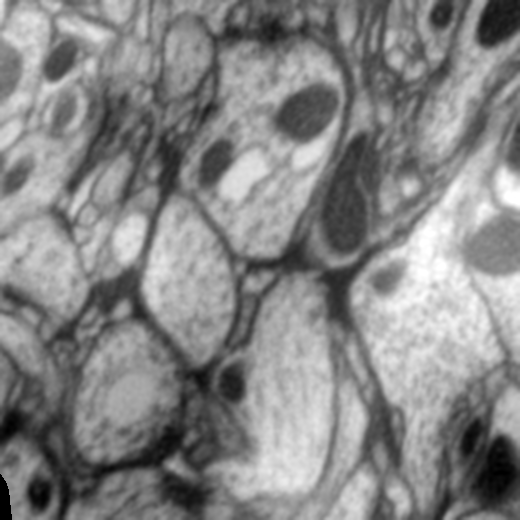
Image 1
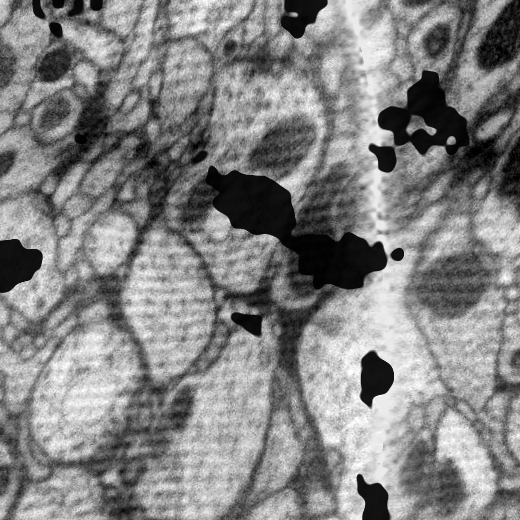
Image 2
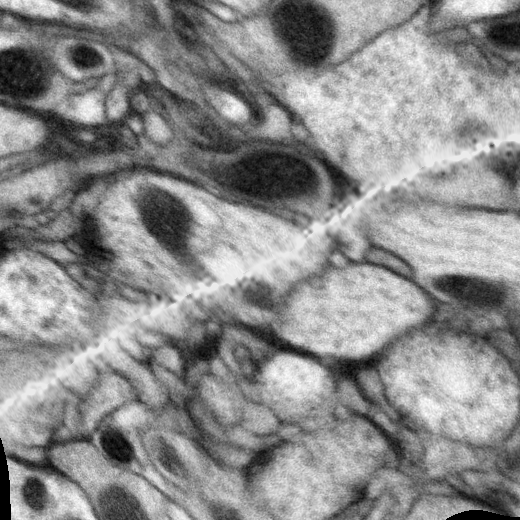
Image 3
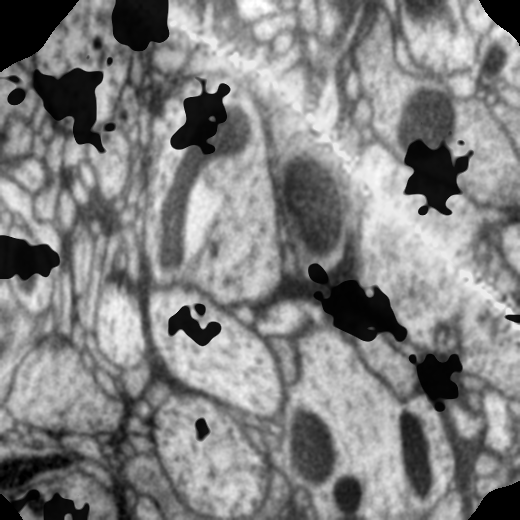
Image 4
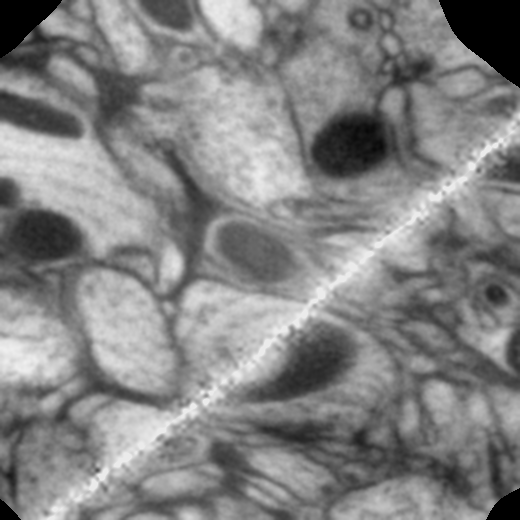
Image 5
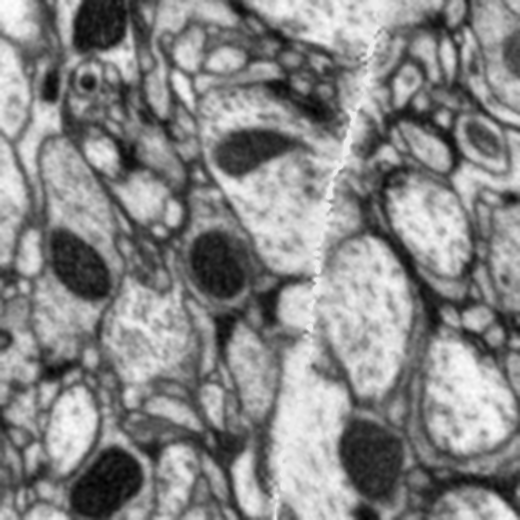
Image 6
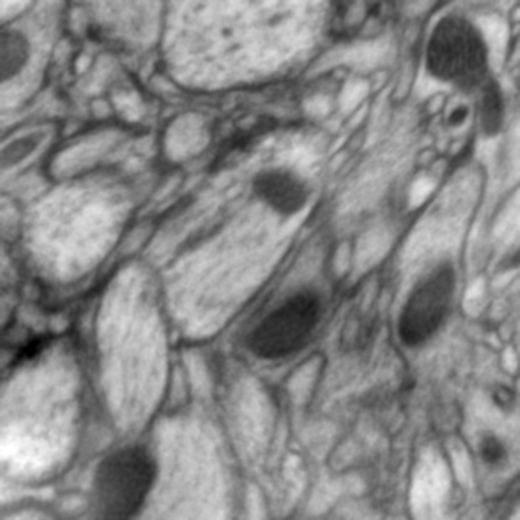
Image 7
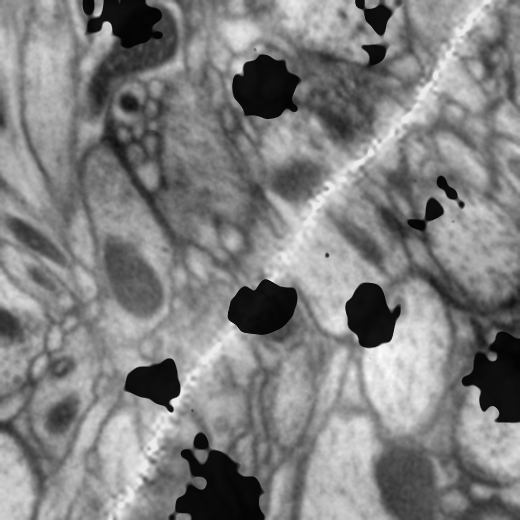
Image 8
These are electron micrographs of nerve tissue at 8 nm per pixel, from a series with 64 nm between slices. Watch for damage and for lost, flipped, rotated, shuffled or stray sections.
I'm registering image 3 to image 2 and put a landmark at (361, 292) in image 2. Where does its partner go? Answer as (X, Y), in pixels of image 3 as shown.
(307, 118)

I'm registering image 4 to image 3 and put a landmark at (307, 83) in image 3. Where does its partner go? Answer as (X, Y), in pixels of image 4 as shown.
(390, 157)

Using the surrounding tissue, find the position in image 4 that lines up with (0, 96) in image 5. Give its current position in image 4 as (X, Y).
(426, 487)

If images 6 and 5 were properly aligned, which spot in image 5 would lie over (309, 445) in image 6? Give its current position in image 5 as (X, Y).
(79, 193)

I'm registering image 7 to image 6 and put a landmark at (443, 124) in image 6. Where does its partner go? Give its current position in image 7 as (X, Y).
(72, 131)

